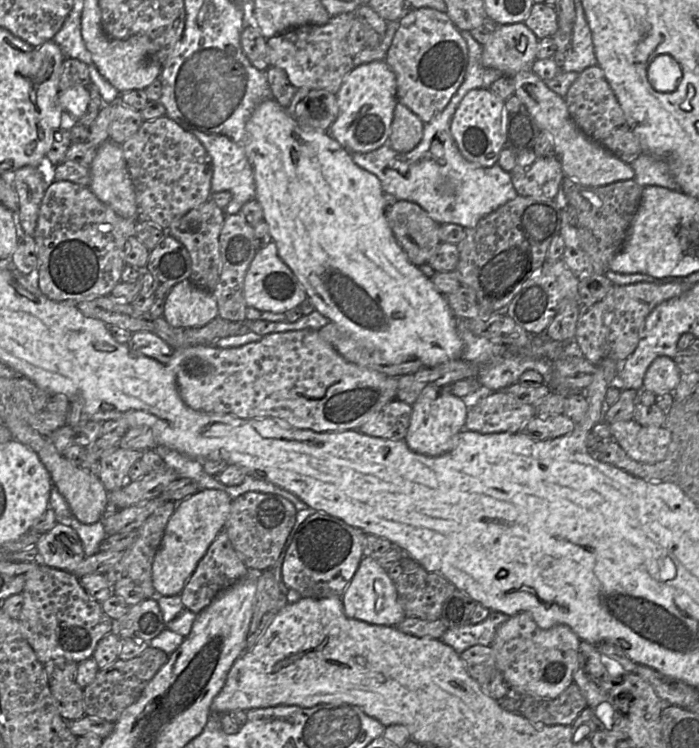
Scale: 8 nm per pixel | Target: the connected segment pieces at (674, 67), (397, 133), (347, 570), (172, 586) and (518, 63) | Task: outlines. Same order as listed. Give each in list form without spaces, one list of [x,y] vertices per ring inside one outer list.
[[[662,54],[649,64],[648,81],[658,92],[672,92],[676,89],[682,77],[679,63],[670,55]]]
[[[397,102],[388,144],[398,152],[409,152],[421,141],[424,123],[406,106]]]
[[[315,512],[301,524],[286,553],[282,568],[285,585],[297,591],[302,597],[317,599],[342,597],[364,557],[366,537],[367,534],[364,531],[347,525],[337,517]]]
[[[205,489],[177,504],[152,564],[153,585],[157,596],[181,593],[211,543],[224,530],[231,503],[232,499],[226,492]]]
[[[525,23],[499,25],[482,47],[481,64],[512,77],[528,71],[537,59],[538,41]]]

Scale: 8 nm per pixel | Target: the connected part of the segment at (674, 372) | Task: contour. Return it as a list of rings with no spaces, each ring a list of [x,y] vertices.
[[[659,356],[646,371],[643,389],[656,396],[663,393],[673,393],[680,381],[680,376],[681,372],[673,358]]]

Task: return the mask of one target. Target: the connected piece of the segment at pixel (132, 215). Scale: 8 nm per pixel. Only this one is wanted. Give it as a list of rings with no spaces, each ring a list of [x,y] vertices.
[[[102,143],[90,164],[89,189],[123,218],[136,219],[135,190],[120,144]]]

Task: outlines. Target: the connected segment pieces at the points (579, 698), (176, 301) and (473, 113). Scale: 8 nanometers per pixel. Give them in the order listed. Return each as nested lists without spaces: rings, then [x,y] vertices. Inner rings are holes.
[[[574,682],[555,698],[524,694],[520,702],[519,713],[530,722],[542,725],[571,725],[587,707],[585,697]]]
[[[189,278],[175,284],[165,297],[162,317],[173,327],[200,327],[217,316],[212,293],[197,287]]]
[[[487,88],[471,89],[459,102],[451,119],[450,133],[468,161],[484,167],[497,163],[505,145],[504,102]]]

